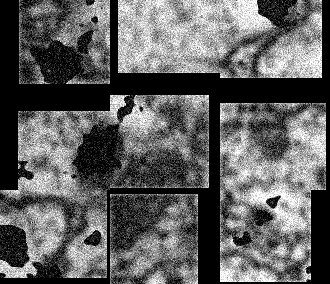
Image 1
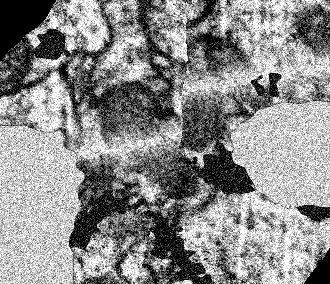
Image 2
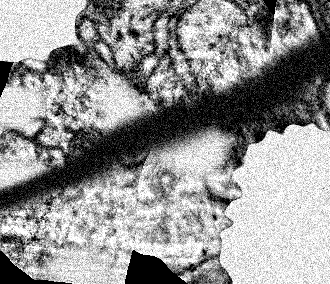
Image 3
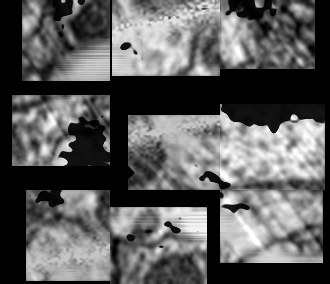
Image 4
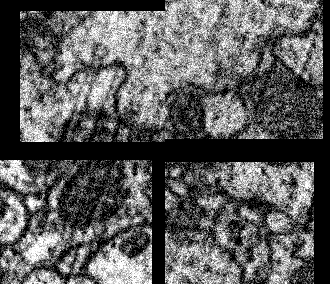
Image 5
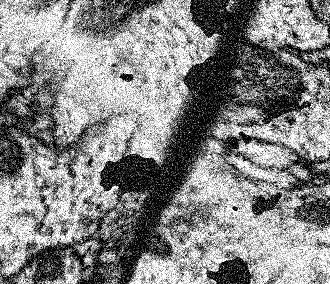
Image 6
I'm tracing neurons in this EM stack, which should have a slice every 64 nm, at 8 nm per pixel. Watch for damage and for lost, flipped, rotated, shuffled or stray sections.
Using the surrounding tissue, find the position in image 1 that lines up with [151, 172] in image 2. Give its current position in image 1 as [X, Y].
[168, 200]

